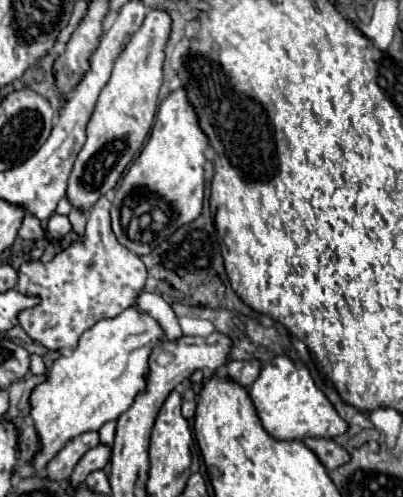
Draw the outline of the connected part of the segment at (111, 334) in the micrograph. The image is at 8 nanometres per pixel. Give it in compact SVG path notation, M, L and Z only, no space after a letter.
M128 308L120 316L100 320L86 330L70 356L54 360L48 376L30 394L30 416L38 432L42 448L30 460L32 470L38 474L62 450L62 446L90 430L100 430L102 424L116 420L134 396L144 390L144 376L148 374L148 356L156 342L164 338L162 328L148 314Z

